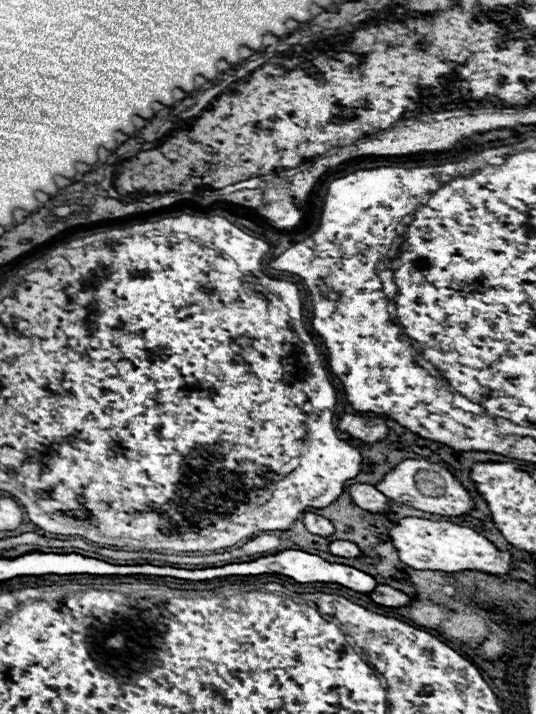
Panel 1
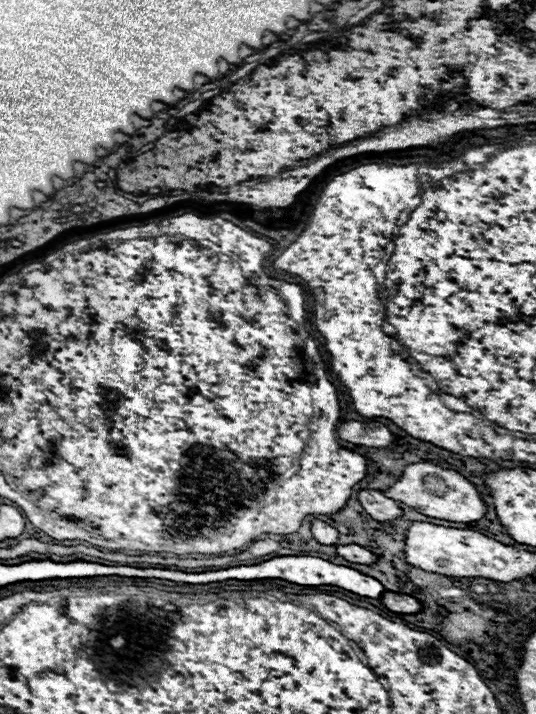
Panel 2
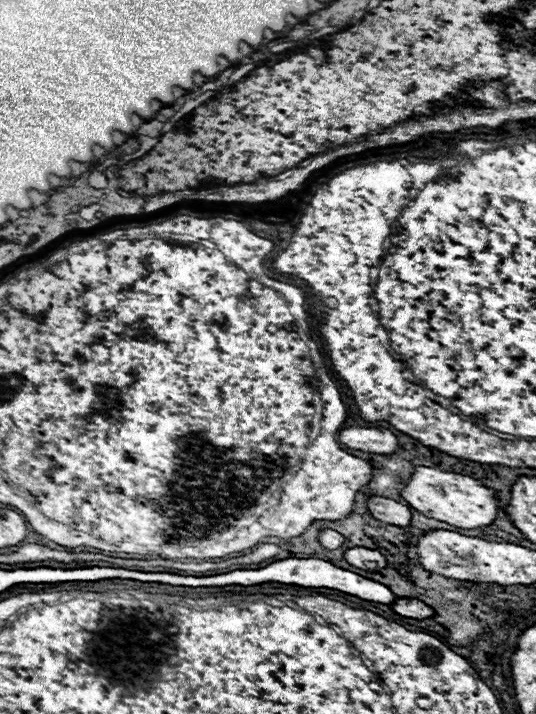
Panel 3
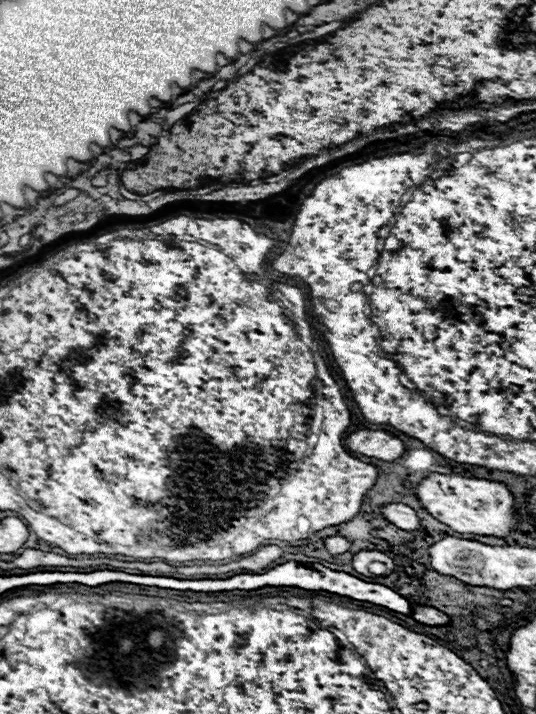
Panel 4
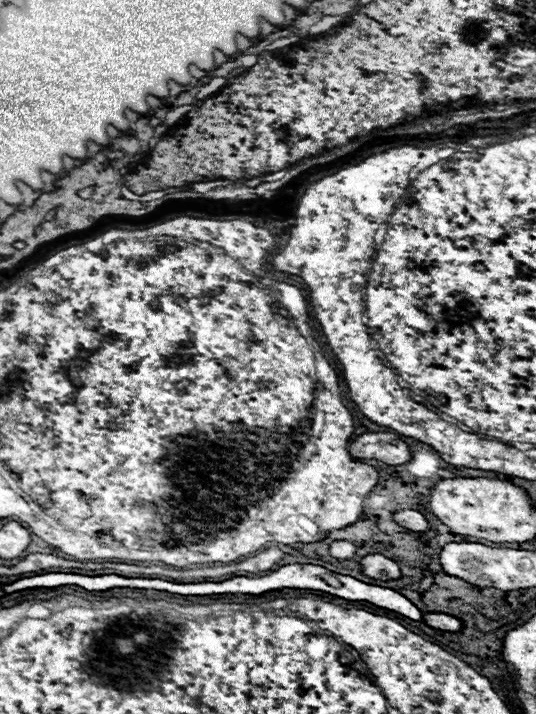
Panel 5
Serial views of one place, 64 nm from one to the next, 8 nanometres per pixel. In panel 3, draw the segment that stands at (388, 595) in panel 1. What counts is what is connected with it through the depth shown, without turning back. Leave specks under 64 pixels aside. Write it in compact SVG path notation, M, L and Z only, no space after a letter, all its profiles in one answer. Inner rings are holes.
M396 598L396 602L390 608L400 616L408 616L408 618L416 618L416 620L432 616L432 608L416 598Z

